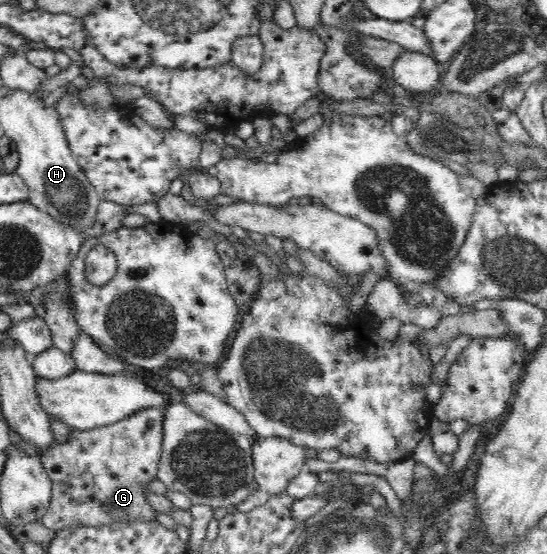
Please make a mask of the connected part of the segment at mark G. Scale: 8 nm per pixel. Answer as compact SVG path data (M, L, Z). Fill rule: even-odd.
M146 408L104 427L76 429L66 441L56 444L40 455L53 490L46 515L40 520L44 527L55 532L78 525L112 525L114 521L154 521L157 511L148 502L148 484L157 479L162 455L164 411L162 408Z

